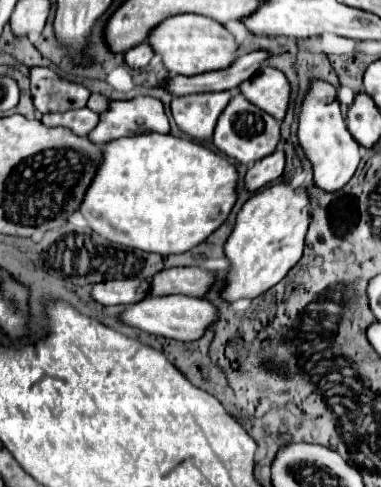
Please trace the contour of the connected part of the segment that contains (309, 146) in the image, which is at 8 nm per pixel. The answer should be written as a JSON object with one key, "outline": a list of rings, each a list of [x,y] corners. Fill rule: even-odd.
{"outline":[[[312,80],[308,84],[308,92],[300,106],[296,136],[298,136],[298,144],[304,152],[304,156],[312,164],[314,182],[318,188],[334,192],[334,190],[342,188],[342,184],[346,184],[350,180],[350,176],[356,172],[362,146],[348,132],[344,116],[340,112],[338,100],[336,100],[336,88],[330,82]]]}

